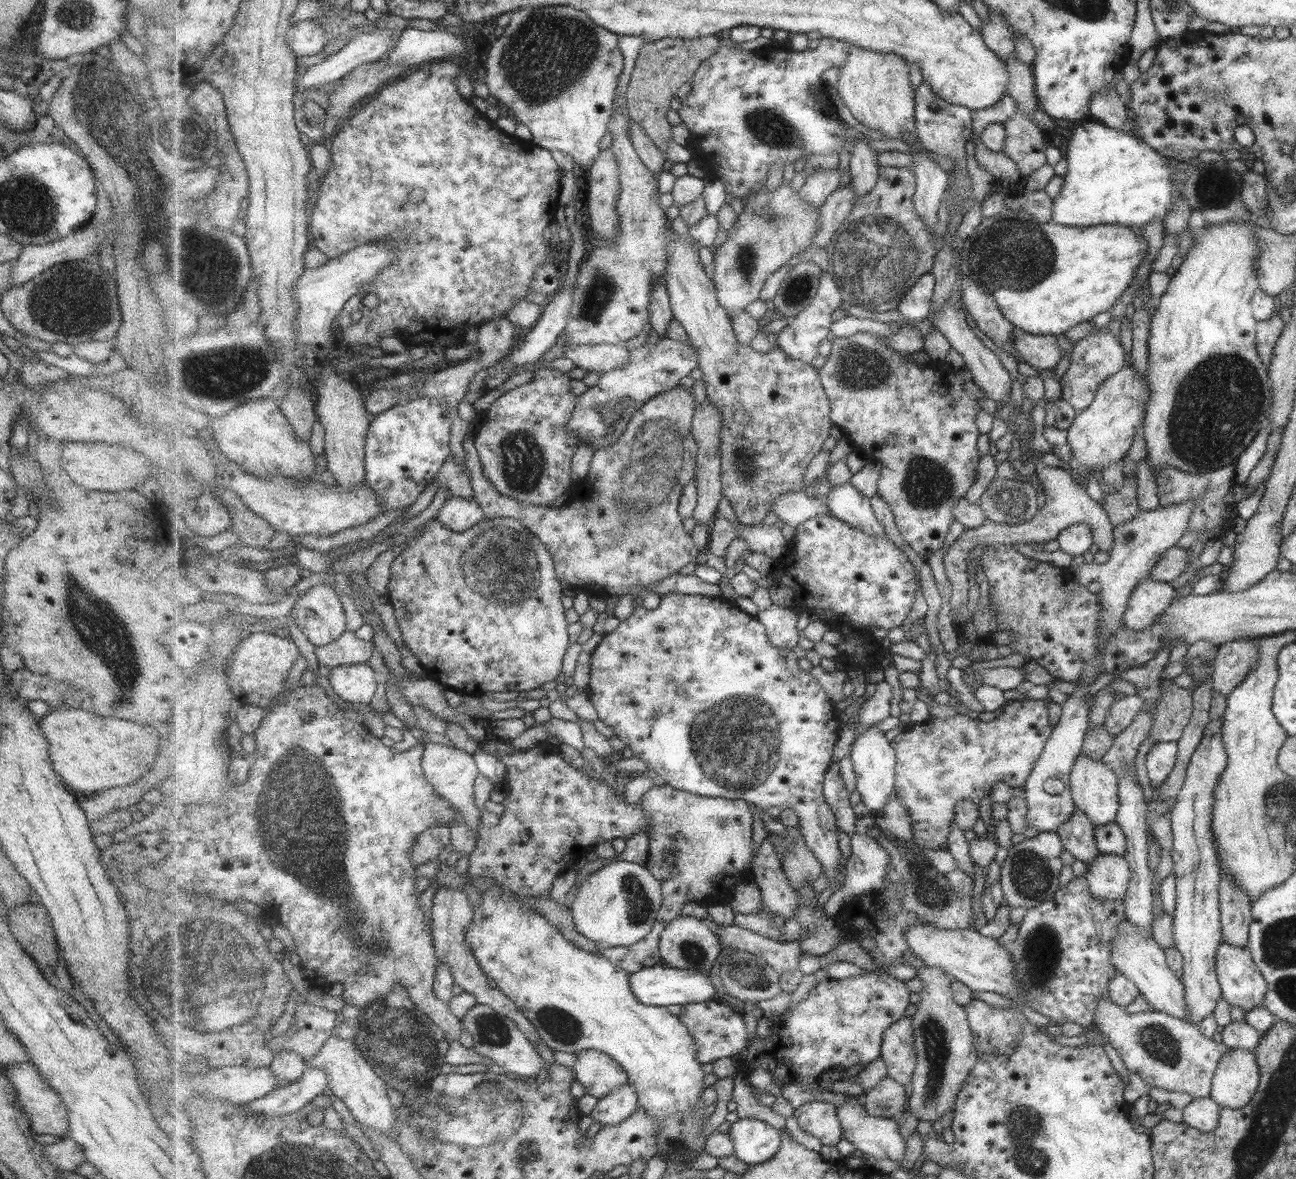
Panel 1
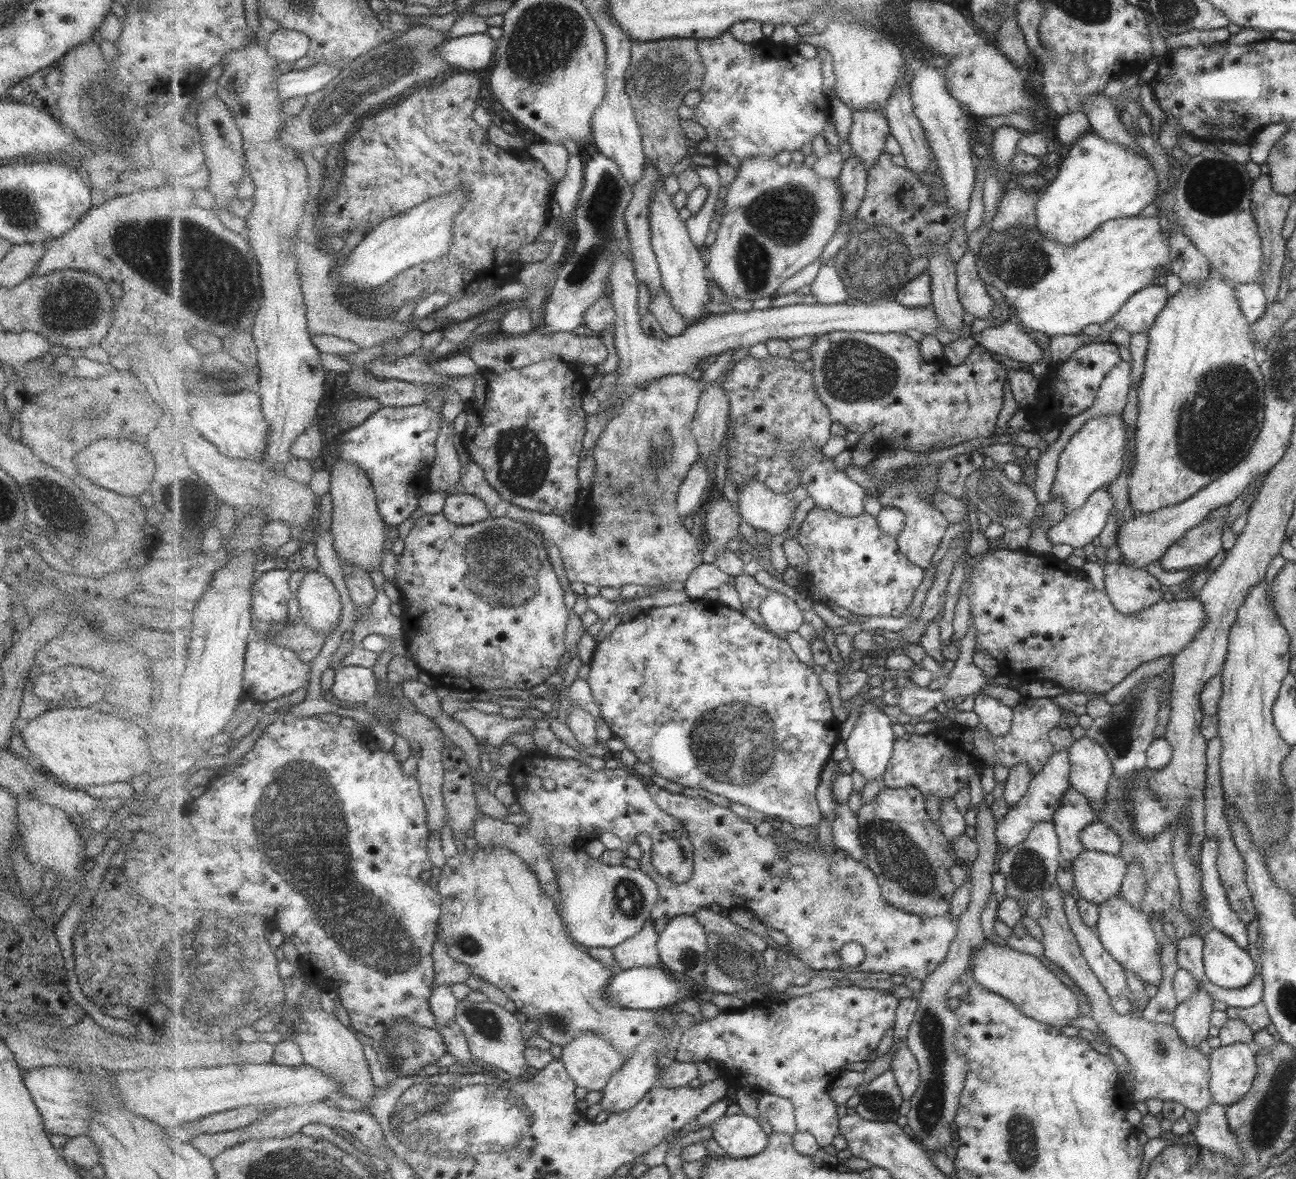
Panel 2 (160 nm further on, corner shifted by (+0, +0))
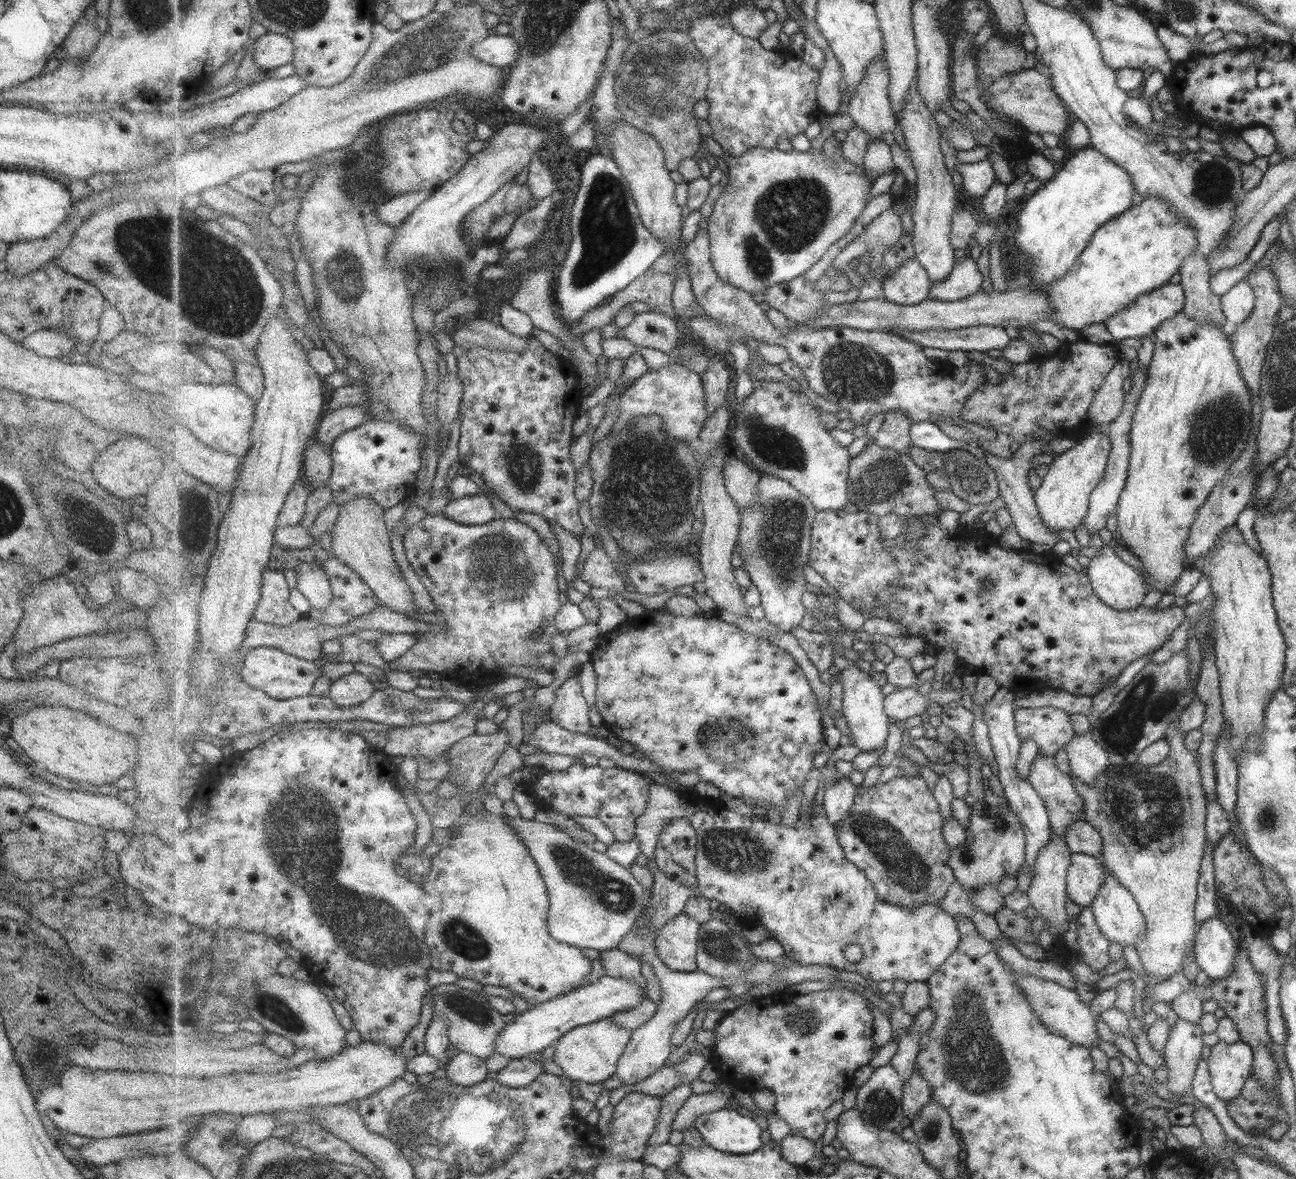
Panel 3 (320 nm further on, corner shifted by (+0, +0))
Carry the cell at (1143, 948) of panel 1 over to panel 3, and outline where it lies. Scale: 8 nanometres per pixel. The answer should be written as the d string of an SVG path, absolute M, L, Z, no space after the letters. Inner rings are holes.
M1107 871L1098 893L1088 906L1094 915L1098 930L1107 940L1115 941L1121 948L1137 946L1143 936L1143 916L1133 895Z

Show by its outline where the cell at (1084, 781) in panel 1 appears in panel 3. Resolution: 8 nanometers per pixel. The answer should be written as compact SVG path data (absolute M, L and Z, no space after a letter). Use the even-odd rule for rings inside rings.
M1089 733L1074 735L1066 744L1064 751L1068 760L1071 775L1089 783L1107 765L1109 765L1106 751L1104 751Z

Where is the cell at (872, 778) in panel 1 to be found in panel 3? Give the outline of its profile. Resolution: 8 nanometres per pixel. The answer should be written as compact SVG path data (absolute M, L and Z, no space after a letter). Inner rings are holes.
M855 663L840 672L840 682L843 683L843 710L842 714L848 723L853 735L853 746L863 752L873 752L887 742L889 736L889 721L887 713L887 696L883 688L873 680L872 673L862 663Z

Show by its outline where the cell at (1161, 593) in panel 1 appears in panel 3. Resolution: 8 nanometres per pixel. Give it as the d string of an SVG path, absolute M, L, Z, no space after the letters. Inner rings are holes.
M1103 543L1098 552L1097 556L1090 558L1086 566L1086 576L1094 588L1094 594L1115 610L1139 607L1148 592L1142 576L1117 558L1107 544Z

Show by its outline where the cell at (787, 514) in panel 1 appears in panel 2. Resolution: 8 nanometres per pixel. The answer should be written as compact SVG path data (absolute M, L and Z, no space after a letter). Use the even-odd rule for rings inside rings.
M751 480L737 492L740 515L754 530L783 534L790 527L798 505L789 494L770 490L759 480Z

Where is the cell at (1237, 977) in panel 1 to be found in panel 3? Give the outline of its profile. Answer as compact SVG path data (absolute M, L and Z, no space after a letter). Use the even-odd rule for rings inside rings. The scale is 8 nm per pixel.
M1217 917L1203 920L1194 937L1195 965L1210 980L1221 980L1233 972L1238 942L1235 934Z

